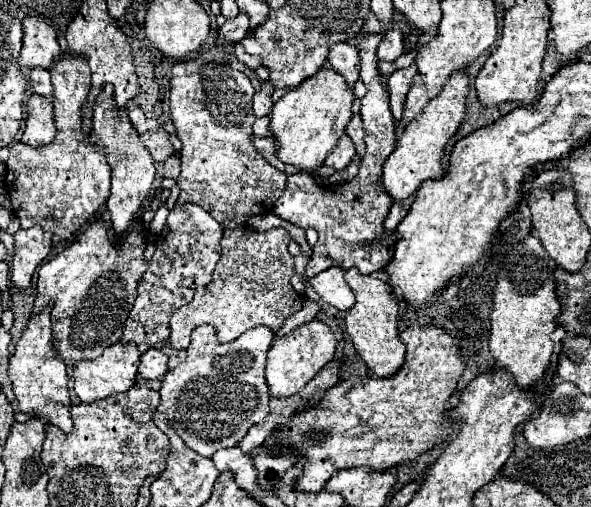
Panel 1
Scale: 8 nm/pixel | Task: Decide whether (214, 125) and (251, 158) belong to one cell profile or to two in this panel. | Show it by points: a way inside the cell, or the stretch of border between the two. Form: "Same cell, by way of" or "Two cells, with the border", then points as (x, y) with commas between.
Same cell, by way of (233, 138)

